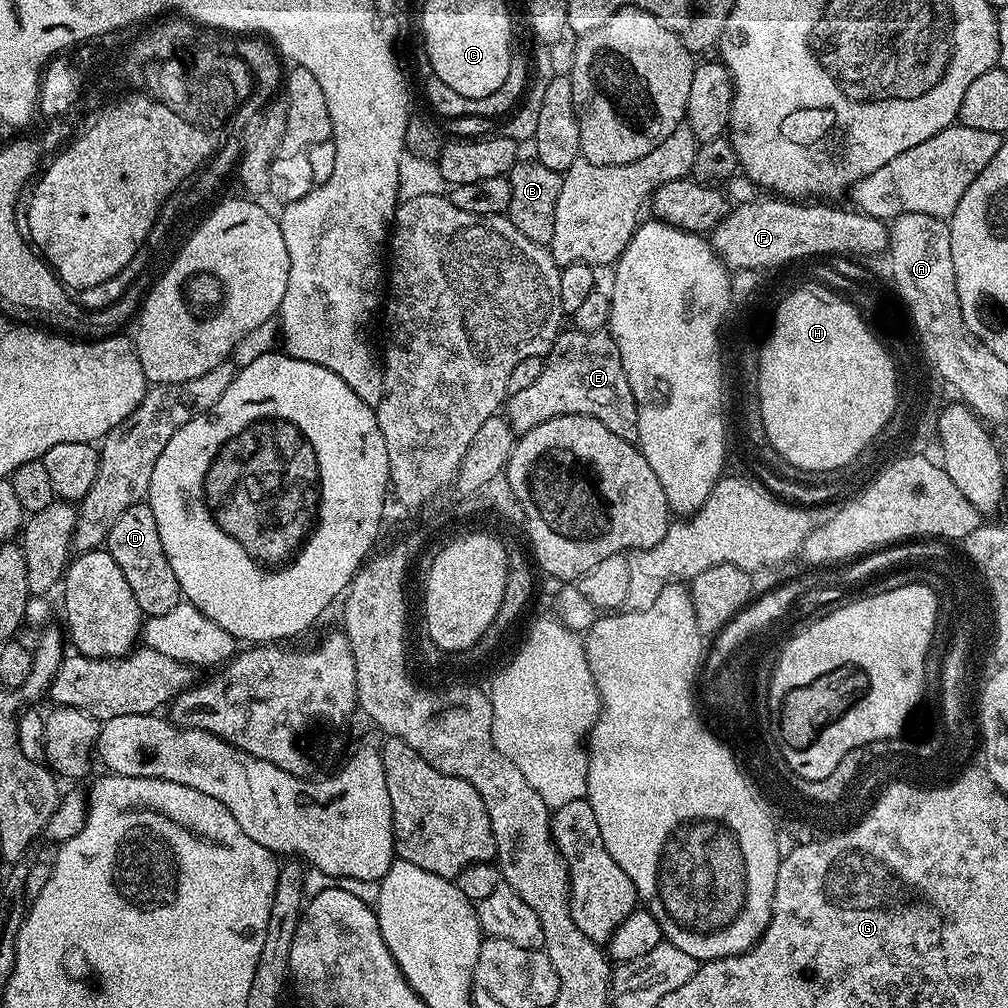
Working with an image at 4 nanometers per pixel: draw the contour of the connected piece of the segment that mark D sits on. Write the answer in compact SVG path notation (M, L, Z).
M147 503L130 506L118 517L110 529L106 550L114 562L118 562L118 570L122 570L126 582L130 582L130 590L134 590L134 598L145 617L166 614L182 602L178 578L174 578L174 570L170 570L166 550L162 550L162 538L158 538L158 522L154 522Z

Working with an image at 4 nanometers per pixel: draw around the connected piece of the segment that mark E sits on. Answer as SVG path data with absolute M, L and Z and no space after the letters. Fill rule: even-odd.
M561 331L544 360L542 374L526 390L511 393L506 400L506 419L513 433L523 434L534 430L534 426L542 426L542 422L550 422L550 418L559 416L589 416L606 426L613 434L623 440L638 441L638 406L634 402L634 394L630 390L630 382L626 378L626 370L622 366L622 358L618 354L618 346L607 331L578 332Z

